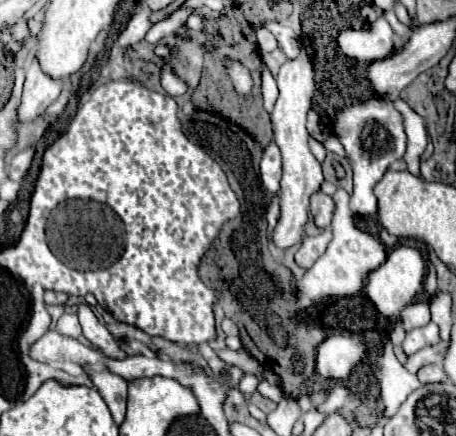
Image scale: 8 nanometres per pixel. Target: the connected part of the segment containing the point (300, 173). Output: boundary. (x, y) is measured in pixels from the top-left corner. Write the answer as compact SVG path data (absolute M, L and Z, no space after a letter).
M303 53L291 61L285 61L277 75L279 99L271 113L275 143L283 155L283 179L281 179L281 219L273 233L277 249L287 249L301 241L303 227L309 217L309 199L323 185L323 171L319 161L309 149L309 131L307 131L307 113L311 109L311 99L315 93L315 57Z

